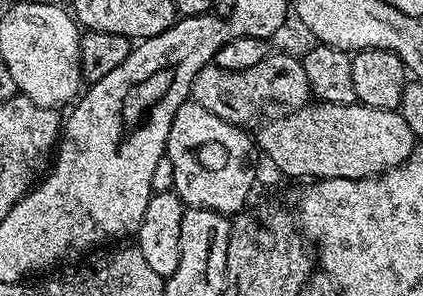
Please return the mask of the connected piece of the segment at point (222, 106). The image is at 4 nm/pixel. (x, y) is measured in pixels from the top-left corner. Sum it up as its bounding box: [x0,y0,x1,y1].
[190,52,312,127]

